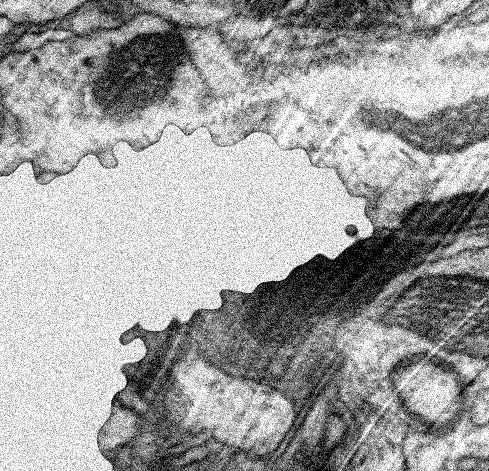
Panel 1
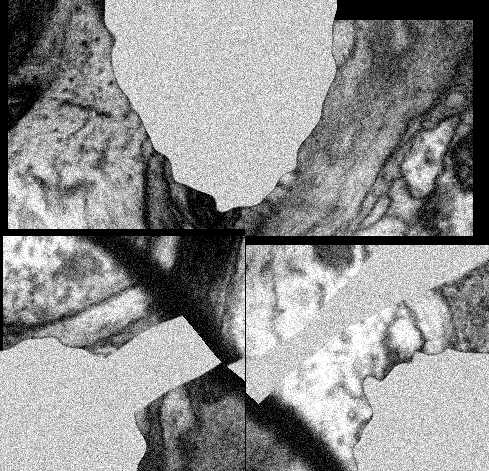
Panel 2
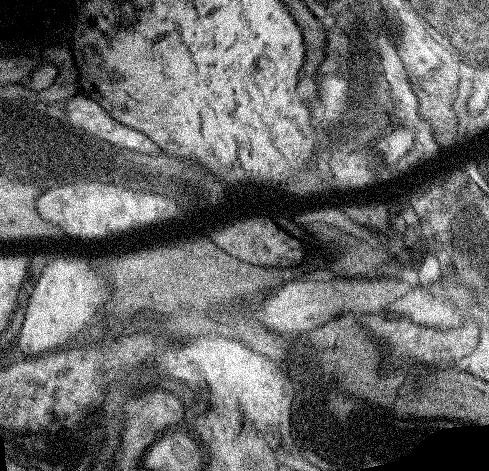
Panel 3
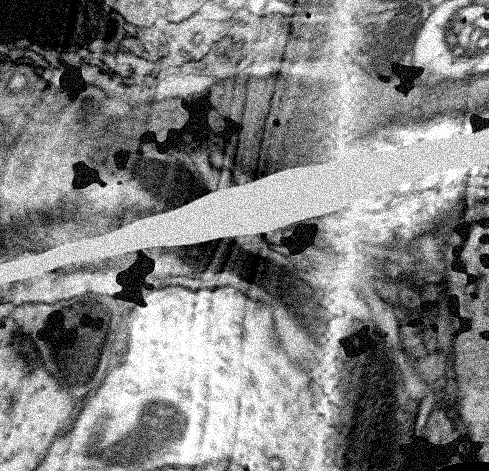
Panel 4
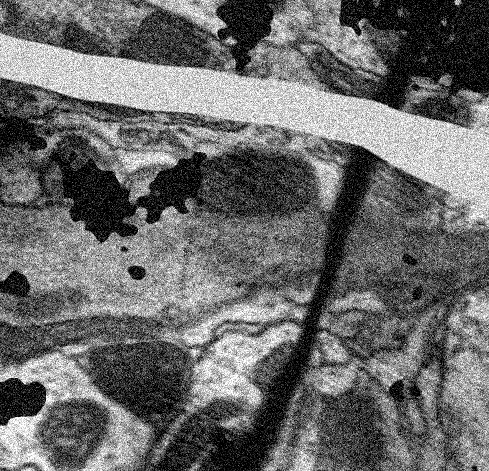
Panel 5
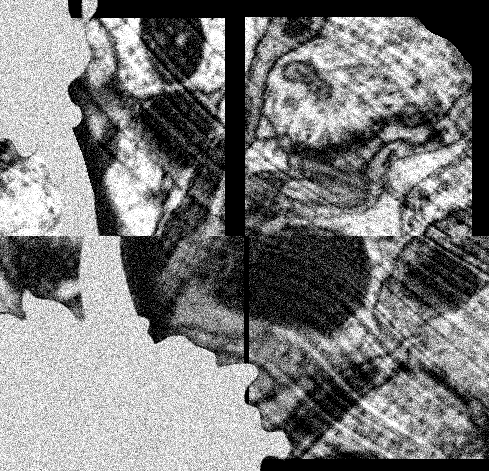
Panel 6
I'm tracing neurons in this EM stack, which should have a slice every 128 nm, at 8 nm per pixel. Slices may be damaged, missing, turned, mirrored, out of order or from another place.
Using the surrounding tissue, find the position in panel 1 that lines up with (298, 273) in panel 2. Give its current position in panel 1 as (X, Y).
(358, 153)

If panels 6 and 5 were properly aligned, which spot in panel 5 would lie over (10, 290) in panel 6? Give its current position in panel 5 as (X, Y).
(369, 405)

